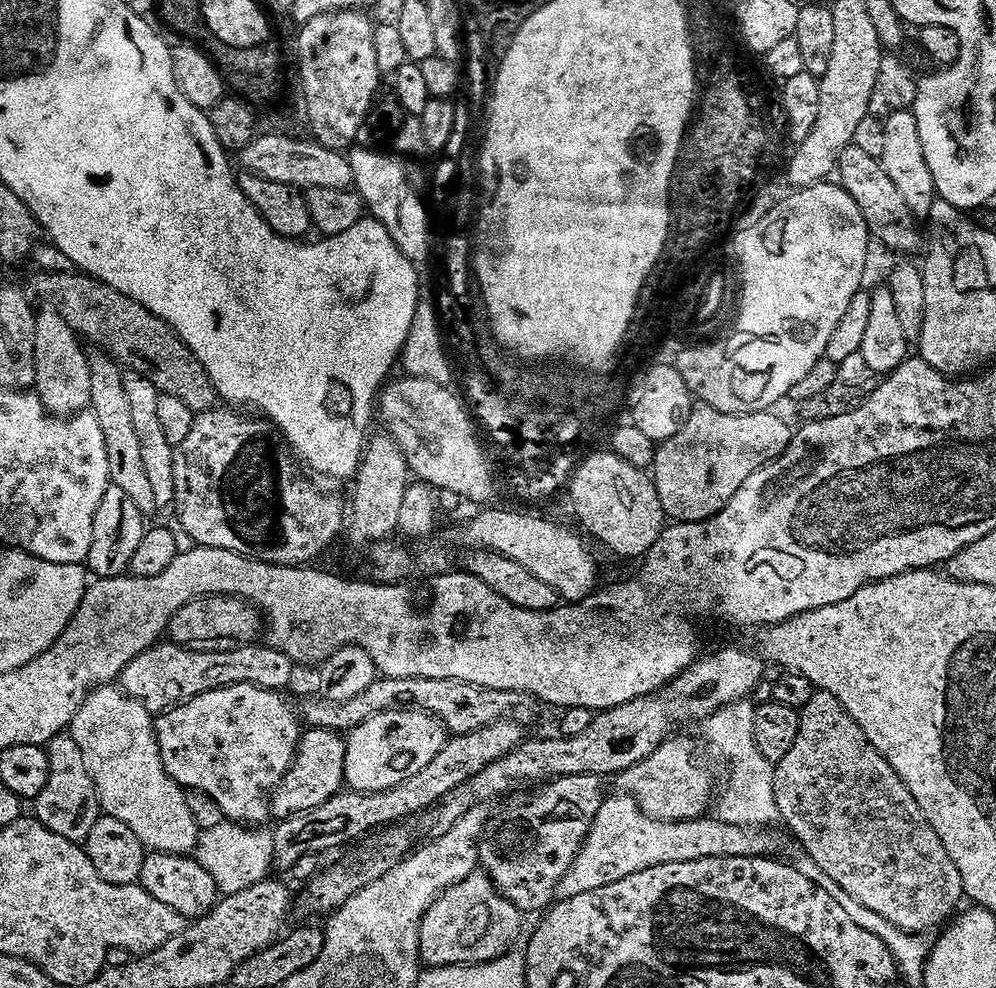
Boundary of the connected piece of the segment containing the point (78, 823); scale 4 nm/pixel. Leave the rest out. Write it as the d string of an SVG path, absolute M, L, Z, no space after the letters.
M70 734L53 738L46 751L50 758L50 778L46 782L46 790L42 790L42 794L34 801L34 816L54 834L80 844L87 841L90 830L94 830L102 815L100 796L96 793L92 772L88 769L82 750Z

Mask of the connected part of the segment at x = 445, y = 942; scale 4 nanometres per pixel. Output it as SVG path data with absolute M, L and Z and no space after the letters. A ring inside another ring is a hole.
M461 886L445 892L420 923L420 958L434 968L488 964L513 951L522 913L491 886Z

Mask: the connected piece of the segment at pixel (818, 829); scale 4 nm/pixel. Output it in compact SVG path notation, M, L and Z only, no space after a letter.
M819 690L813 691L811 694L813 696L805 702L804 708L799 709L800 729L798 730L798 742L794 742L794 750L790 750L790 754L786 754L786 758L782 758L774 766L776 769L774 794L776 804L780 807L783 823L788 823L789 830L800 839L801 846L808 851L805 852L807 859L815 862L829 881L832 879L850 899L857 900L866 911L881 916L886 923L893 924L894 927L901 928L904 932L928 932L931 928L936 927L939 929L945 922L953 919L954 913L961 907L961 905L959 906L960 900L965 899L964 883L958 866L950 858L950 854L946 850L942 838L938 838L934 826L930 826L930 822L924 811L918 806L914 794L910 794L910 790L892 769L888 759L868 740L868 736L864 733L864 726L844 709L842 702L838 702L838 698Z

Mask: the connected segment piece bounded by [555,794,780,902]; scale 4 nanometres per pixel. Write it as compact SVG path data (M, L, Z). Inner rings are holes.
M612 794L601 804L592 823L590 834L584 840L580 853L570 870L558 882L555 899L563 902L578 898L578 894L597 892L614 882L622 882L642 870L663 864L696 861L720 856L768 856L779 848L780 842L766 830L742 828L722 823L718 818L703 816L699 820L684 820L676 824L662 824L649 820L631 796Z

